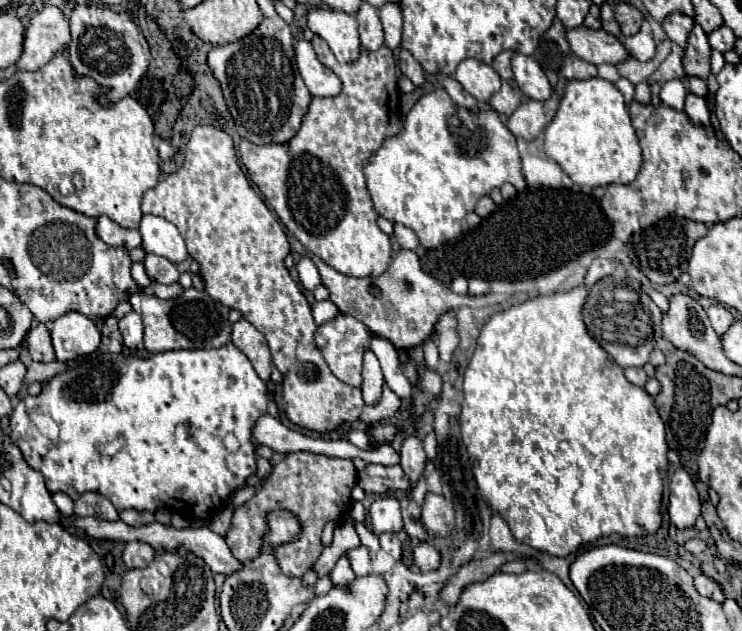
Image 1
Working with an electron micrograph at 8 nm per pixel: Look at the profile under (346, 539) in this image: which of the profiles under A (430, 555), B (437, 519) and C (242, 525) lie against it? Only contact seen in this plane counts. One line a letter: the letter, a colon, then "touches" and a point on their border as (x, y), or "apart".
A: apart
B: apart
C: touches (317, 558)

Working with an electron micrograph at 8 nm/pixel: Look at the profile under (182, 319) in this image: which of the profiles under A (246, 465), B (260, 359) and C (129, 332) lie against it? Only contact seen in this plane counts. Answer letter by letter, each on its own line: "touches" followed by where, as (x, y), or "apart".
A: touches (192, 348)
B: touches (230, 332)
C: touches (142, 323)

